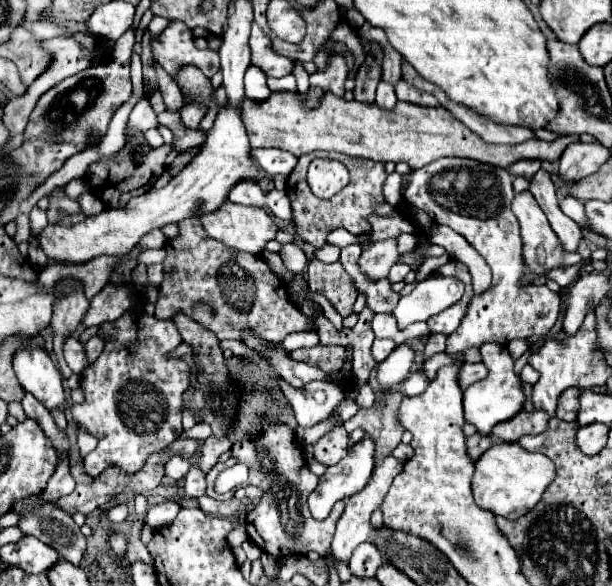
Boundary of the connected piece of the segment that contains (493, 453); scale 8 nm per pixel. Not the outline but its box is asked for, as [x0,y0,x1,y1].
[473,442,555,520]

